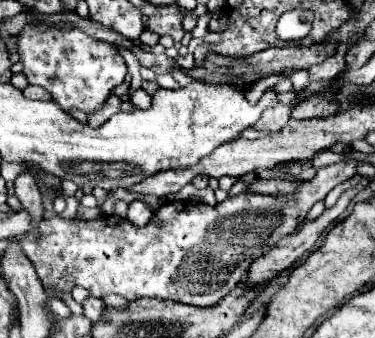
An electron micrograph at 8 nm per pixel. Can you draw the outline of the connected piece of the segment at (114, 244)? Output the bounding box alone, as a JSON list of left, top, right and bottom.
[16,161,358,307]

